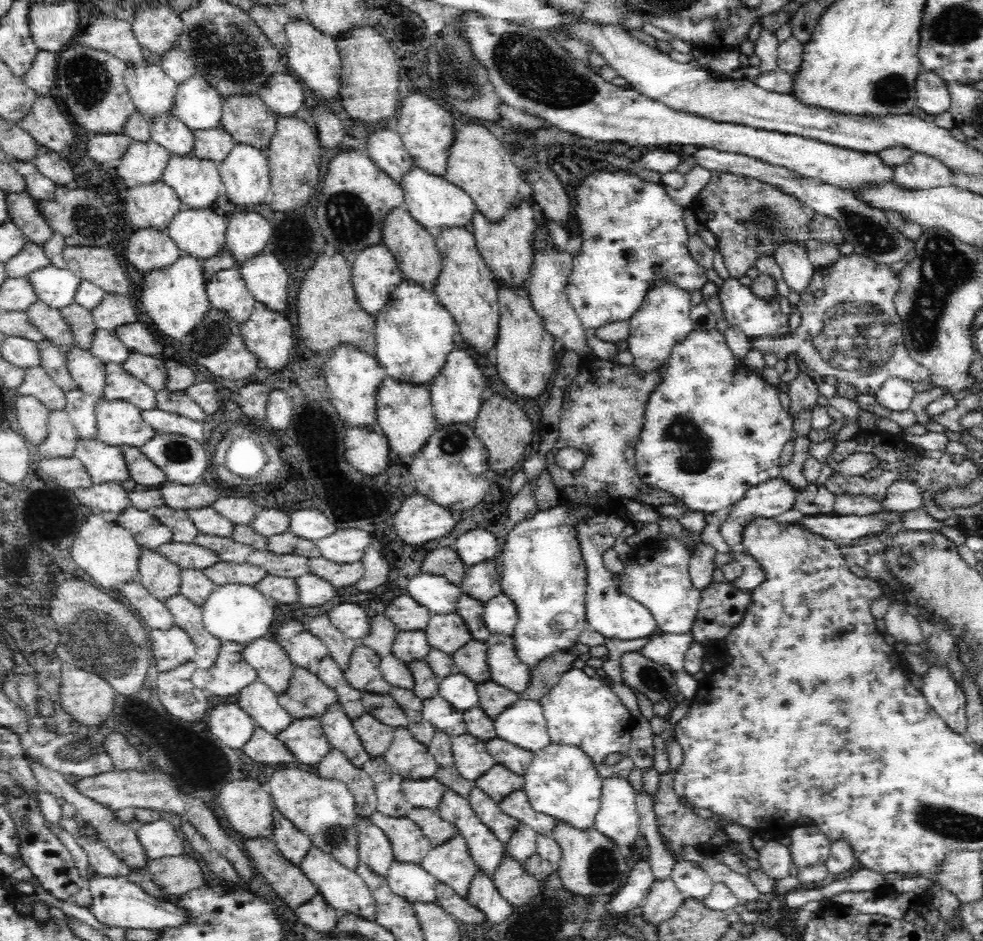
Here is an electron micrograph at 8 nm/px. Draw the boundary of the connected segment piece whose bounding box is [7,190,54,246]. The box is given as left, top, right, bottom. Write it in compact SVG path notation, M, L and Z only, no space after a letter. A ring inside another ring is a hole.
M25 190L7 193L9 220L22 229L28 241L42 246L52 236L52 227L37 207L37 200Z

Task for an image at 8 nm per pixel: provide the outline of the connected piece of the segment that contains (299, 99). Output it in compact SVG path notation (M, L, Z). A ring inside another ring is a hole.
M274 72L258 92L262 102L278 115L298 114L304 103L302 84L288 72Z

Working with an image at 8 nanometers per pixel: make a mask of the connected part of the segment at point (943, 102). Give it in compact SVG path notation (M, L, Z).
M922 69L916 78L917 106L924 112L936 116L949 110L951 97L947 84L928 69Z

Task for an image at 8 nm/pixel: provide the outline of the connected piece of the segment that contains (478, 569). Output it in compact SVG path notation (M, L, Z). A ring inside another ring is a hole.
M498 560L477 563L466 570L460 590L480 602L488 602L501 592L501 574Z

